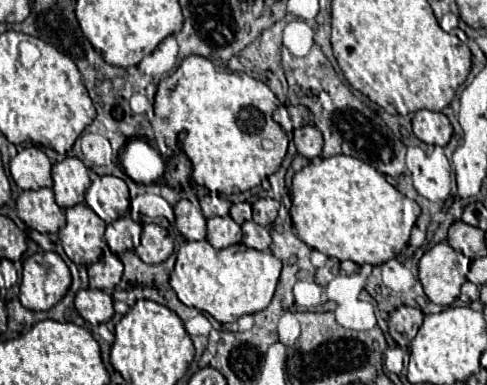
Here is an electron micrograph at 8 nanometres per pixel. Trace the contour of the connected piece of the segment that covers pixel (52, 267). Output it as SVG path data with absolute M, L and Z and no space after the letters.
M38 251L24 261L20 303L32 311L48 311L66 295L70 281L70 271L58 253Z

